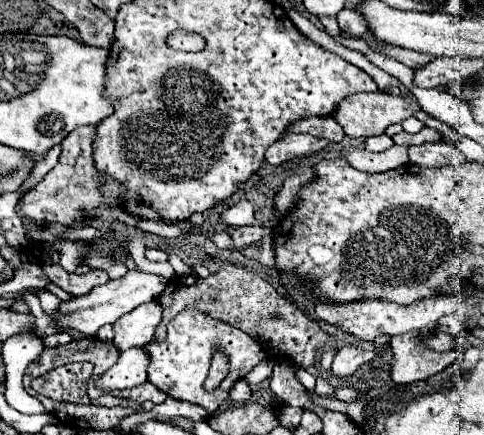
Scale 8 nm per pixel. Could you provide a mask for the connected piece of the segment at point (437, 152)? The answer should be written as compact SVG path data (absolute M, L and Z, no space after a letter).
M438 141L408 147L408 161L420 167L446 167L462 165L466 163L466 157L460 153L454 141Z

